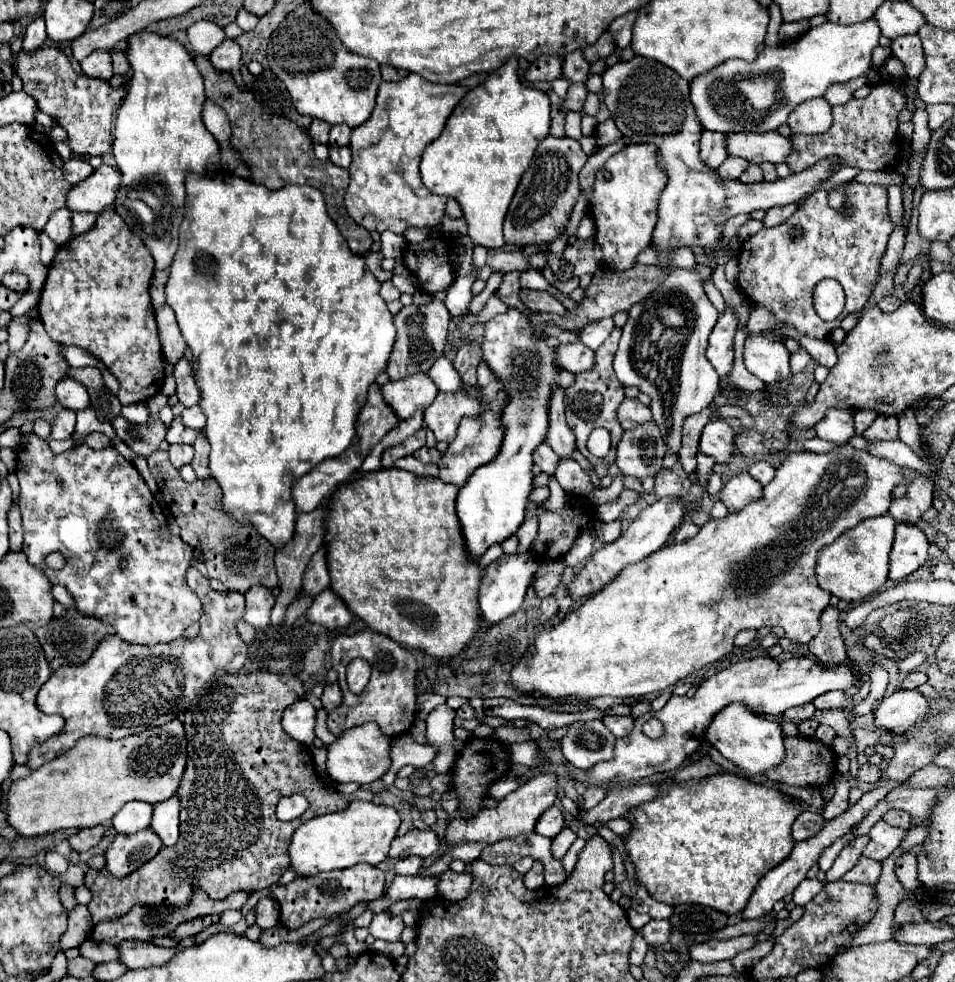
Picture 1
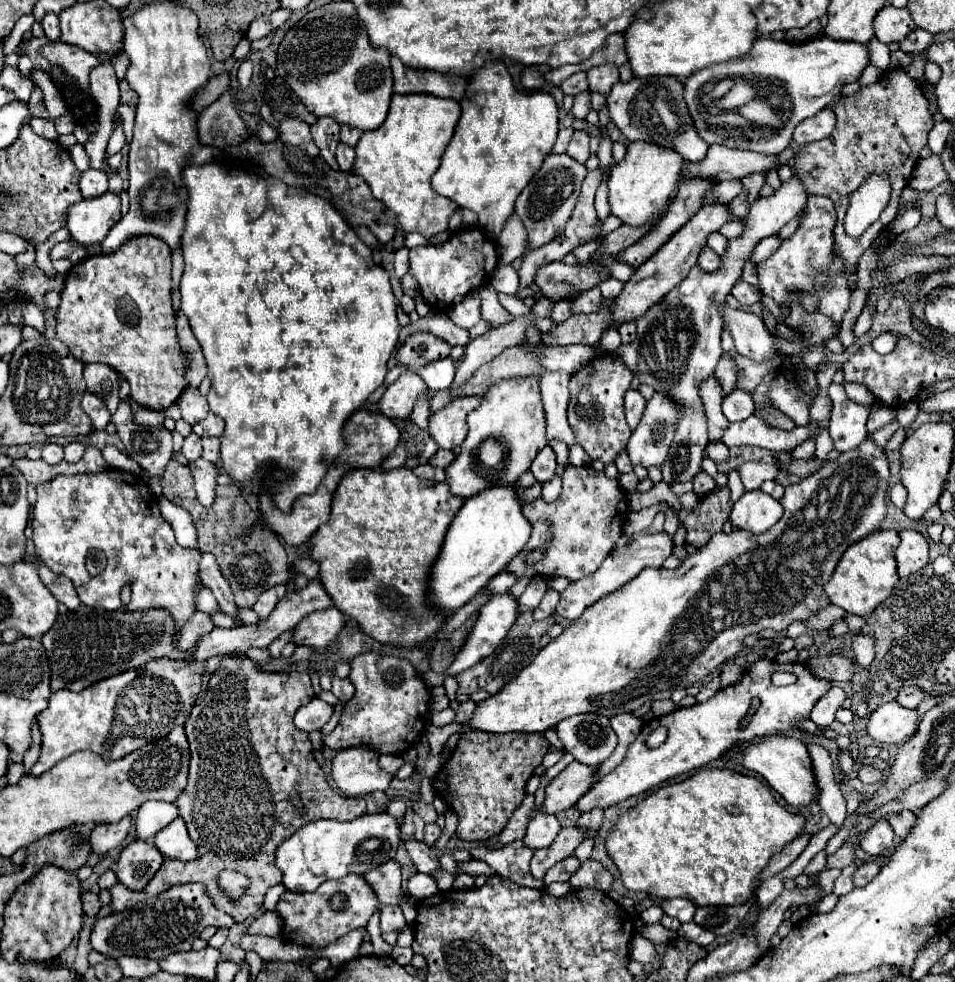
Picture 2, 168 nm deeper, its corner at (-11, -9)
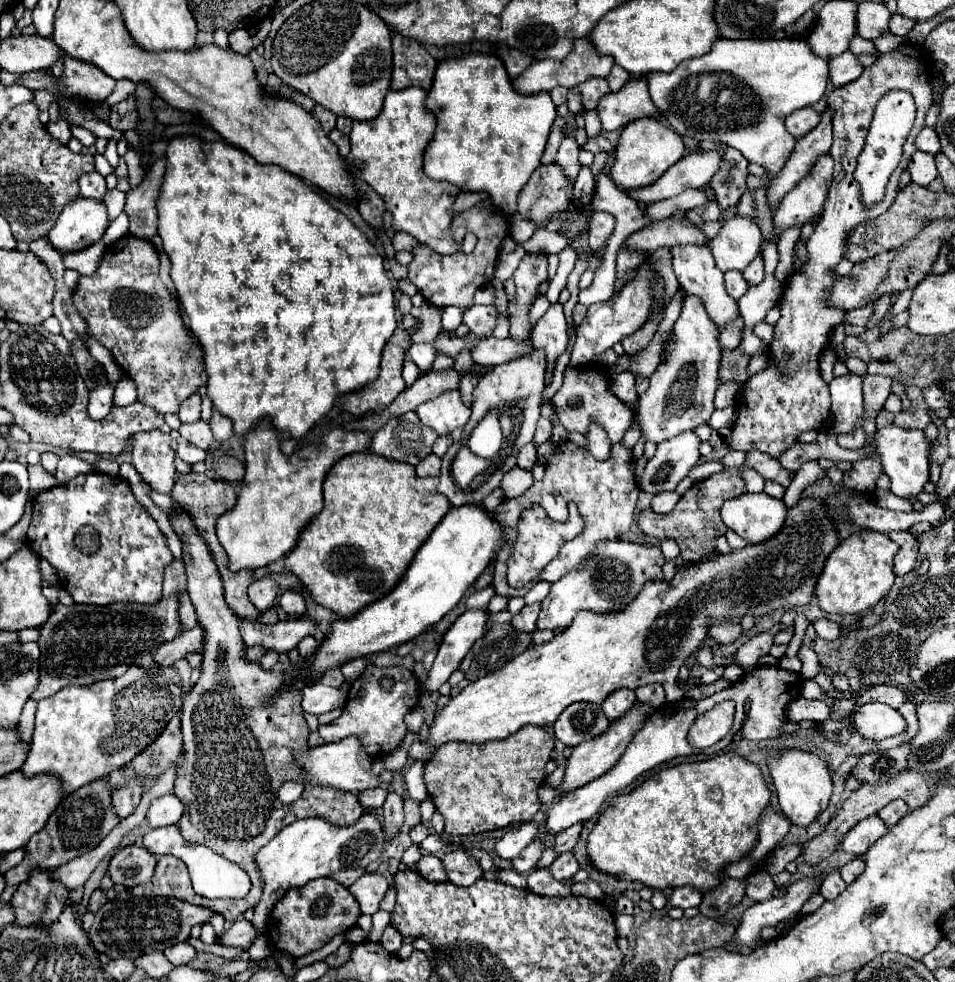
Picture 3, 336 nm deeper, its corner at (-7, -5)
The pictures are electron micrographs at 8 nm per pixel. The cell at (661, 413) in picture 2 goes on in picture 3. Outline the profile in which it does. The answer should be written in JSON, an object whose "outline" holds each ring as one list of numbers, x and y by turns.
{"outline":[[687,295,681,315,673,325,673,339,667,343,665,355,649,379,649,389,639,397,637,417,647,441,661,443,709,421,715,411,713,397,719,387,719,333,721,331,715,321,711,321,709,313,705,313,703,301,695,295]]}

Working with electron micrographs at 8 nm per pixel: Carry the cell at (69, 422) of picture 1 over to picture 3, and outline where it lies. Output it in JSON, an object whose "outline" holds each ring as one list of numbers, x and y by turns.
{"outline":[[63,455,59,459,59,465,57,465,57,473,55,473,55,479,57,479,57,485,65,485,67,481,73,481,77,475,81,473,93,473,97,471,95,465,79,459,77,455]]}

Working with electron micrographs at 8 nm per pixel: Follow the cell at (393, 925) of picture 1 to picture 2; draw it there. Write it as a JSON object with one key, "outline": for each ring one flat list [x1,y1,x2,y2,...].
{"outline":[[379,905,379,909,381,909,381,933,399,933,407,925,401,907]]}

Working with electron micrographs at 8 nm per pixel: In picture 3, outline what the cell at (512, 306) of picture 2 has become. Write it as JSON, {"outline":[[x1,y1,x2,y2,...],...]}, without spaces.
{"outline":[[551,305,547,313,535,323,531,331,531,341,537,349,545,349,547,353,547,377,549,385,555,371,555,359,567,349,567,321,563,315,563,305]]}

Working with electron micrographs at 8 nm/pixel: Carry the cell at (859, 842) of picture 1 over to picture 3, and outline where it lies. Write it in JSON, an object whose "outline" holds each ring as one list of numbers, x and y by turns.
{"outline":[[829,873,829,875,825,877,825,881,823,881,819,893,823,895,825,901,831,901,831,899,835,899,845,887,847,887,847,885,845,885,845,881,841,879,839,873]]}

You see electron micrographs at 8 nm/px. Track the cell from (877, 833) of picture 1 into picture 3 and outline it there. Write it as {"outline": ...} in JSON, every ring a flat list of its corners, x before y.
{"outline":[[877,815,867,817,867,819,859,821,859,823,845,835,845,839,843,839,843,843,841,843,841,849,843,849,845,853,851,853,851,855,857,855,857,853,863,855,863,853,865,853,879,837,883,837,887,831,889,831,889,827,887,827,883,821,879,821]]}

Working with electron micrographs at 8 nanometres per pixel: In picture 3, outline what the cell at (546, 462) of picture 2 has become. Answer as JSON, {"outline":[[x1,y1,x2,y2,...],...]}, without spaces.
{"outline":[[527,443,519,449,517,453,517,465,521,469,531,469,533,465,537,463,537,451,535,451,535,445,533,443]]}

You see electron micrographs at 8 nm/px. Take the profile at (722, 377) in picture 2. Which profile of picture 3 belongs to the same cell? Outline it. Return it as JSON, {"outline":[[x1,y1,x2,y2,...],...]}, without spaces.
{"outline":[[739,317,739,321,735,321,735,325,727,325,727,331,721,331,721,347,727,349,735,349,741,343,743,337,743,319]]}

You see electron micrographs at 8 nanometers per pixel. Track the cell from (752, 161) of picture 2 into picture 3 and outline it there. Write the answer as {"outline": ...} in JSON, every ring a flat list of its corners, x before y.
{"outline":[[719,151,687,153,673,167,669,167,663,173,663,177,655,181,655,185,647,185,647,189,637,189,635,193,627,193,627,195,635,201,649,205,649,203,675,197,685,189,705,187,711,181,711,177,717,173,719,163,721,163]]}

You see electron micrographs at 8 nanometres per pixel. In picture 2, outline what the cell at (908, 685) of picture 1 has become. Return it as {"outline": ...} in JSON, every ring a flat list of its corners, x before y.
{"outline":[[911,685,911,687,903,687,897,695,897,701,903,705,903,707,909,707,909,709,915,709,921,701,925,699,925,693,923,689,917,689,917,685]]}

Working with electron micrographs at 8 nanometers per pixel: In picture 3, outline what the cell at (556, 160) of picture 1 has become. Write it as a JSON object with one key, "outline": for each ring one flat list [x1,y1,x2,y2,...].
{"outline":[[555,163,541,165,519,193,519,213,543,225,555,211,569,207,571,201,573,185,565,179,563,169]]}

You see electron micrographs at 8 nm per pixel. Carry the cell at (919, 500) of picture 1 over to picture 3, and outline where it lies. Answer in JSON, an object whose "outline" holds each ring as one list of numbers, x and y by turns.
{"outline":[[885,425,873,433,873,449,879,453,881,467,891,479,891,491,899,497,919,495,929,481,929,443,919,429,903,429,899,425]]}

